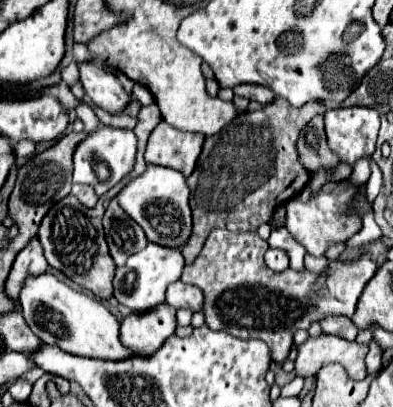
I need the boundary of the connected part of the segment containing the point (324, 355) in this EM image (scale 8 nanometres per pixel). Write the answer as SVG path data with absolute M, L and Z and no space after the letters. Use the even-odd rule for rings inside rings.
M333 335L309 337L307 343L299 347L299 355L295 361L295 375L297 377L315 377L323 365L341 363L351 379L365 379L365 355L369 345L349 343L345 339L337 339Z

